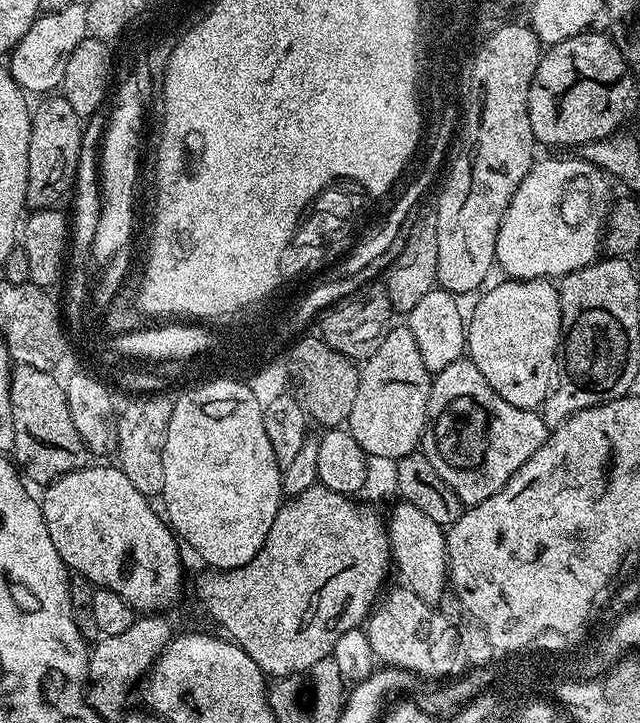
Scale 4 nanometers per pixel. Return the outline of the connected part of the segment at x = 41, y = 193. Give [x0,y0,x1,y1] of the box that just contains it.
[26,94,84,210]

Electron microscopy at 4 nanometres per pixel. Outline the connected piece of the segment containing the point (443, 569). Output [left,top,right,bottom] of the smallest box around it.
[386,502,448,605]

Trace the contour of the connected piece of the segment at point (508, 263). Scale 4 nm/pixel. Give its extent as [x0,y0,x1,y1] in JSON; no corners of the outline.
[496,158,614,280]

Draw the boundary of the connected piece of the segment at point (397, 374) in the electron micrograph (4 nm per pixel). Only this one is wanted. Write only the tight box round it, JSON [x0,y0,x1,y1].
[346,326,433,462]

